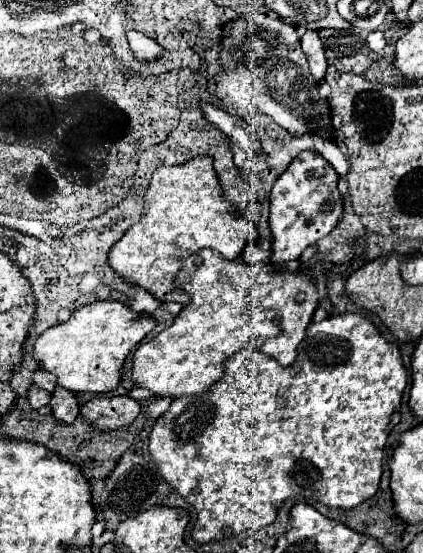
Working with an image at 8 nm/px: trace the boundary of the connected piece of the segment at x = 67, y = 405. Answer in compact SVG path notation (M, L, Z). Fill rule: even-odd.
M57 386L51 394L51 402L49 402L51 410L53 410L53 416L55 420L63 422L63 424L73 424L73 420L77 418L79 414L79 404L77 404L77 398L73 392Z

